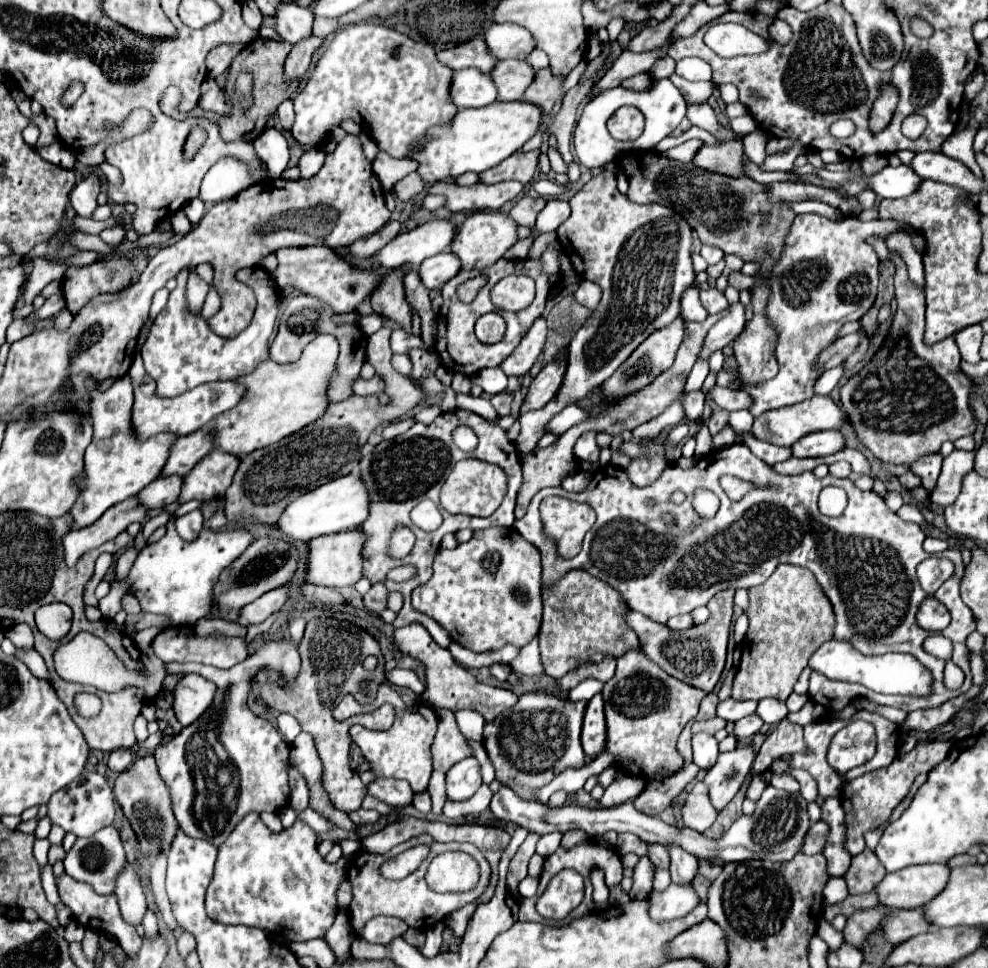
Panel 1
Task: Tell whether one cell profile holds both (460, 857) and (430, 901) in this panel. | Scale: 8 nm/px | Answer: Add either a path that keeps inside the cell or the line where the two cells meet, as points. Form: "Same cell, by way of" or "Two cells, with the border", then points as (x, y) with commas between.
Two cells, with the border (426, 875), (426, 881), (429, 885), (429, 888), (438, 893), (465, 893), (470, 892), (472, 890)

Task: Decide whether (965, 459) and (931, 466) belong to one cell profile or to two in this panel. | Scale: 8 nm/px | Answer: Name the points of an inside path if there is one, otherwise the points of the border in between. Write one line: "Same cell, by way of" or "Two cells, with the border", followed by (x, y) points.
Two cells, with the border (934, 507), (932, 505), (931, 494), (933, 493), (935, 486), (937, 485), (937, 480), (939, 479), (942, 470), (942, 463), (944, 458)

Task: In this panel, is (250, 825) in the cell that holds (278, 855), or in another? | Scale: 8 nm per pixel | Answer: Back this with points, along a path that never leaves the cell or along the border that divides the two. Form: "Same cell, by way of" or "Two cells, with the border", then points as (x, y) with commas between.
Same cell, by way of (258, 841)

